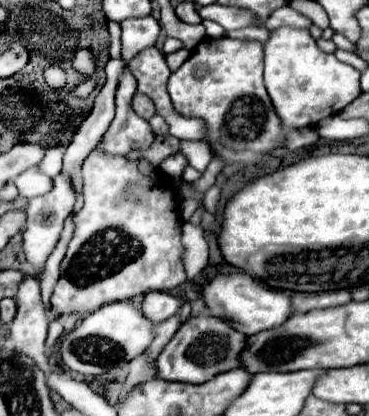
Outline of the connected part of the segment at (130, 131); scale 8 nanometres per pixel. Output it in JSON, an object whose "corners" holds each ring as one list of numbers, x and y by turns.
{"corners":[[127,68,119,80,119,88,117,88,117,96,115,96,115,102,117,102,115,118,113,118,111,126,107,128,103,140,99,140,97,150,105,152,105,154,125,156,127,152,133,150,133,146,139,146,141,150,145,150,153,142,155,134,153,134,149,122,143,120,141,116,137,116,131,108,131,98,135,92,137,92,137,82,133,80,133,76]]}

